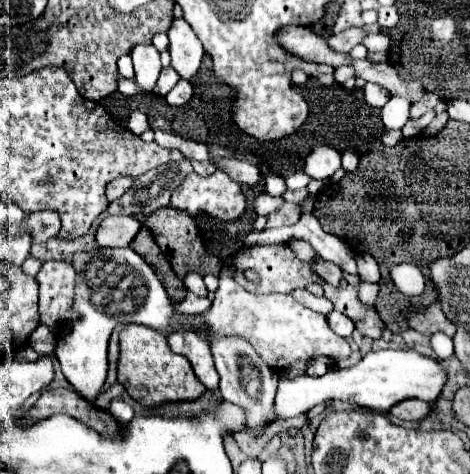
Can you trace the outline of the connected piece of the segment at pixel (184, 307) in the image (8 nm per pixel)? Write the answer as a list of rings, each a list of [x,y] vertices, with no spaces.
[[[188,292],[186,298],[176,304],[176,310],[180,310],[180,314],[200,314],[200,312],[206,312],[208,308],[210,308],[210,300],[200,298],[192,292]]]

